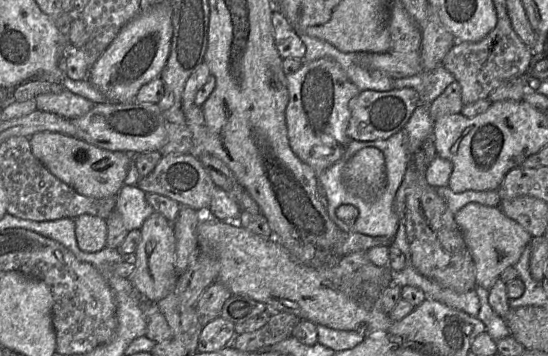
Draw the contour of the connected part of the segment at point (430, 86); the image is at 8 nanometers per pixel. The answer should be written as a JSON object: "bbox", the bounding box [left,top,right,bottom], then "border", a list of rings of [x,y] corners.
{"bbox":[393,66,454,105],"border":[[[439,66],[432,71],[422,71],[412,76],[393,79],[393,87],[412,88],[418,92],[420,103],[430,105],[454,81],[454,76]]]}

